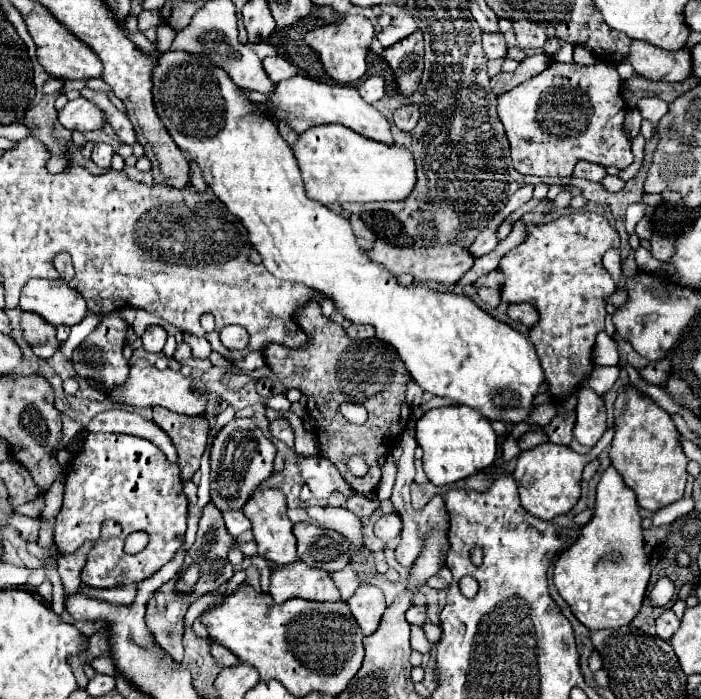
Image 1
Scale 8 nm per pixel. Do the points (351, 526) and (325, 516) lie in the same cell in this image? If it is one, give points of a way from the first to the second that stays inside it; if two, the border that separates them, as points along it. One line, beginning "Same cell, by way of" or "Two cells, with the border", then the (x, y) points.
Same cell, by way of (338, 519)

